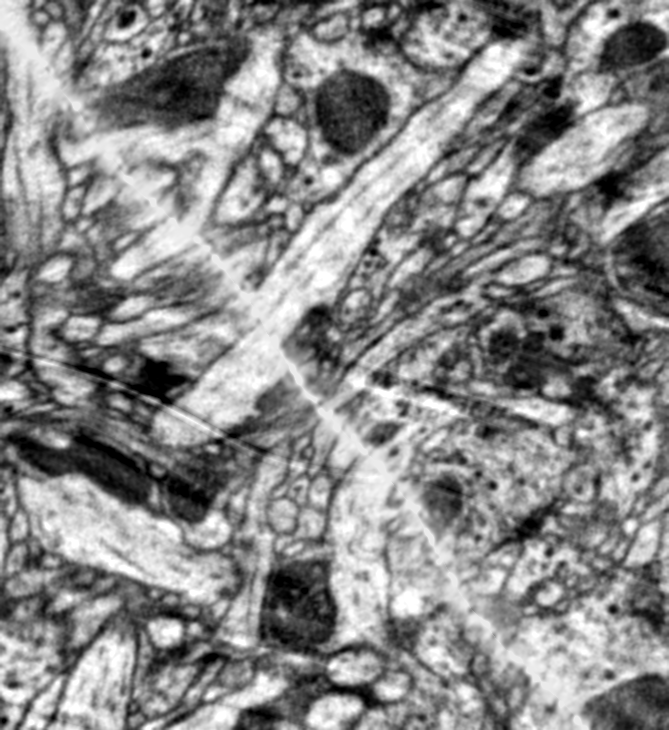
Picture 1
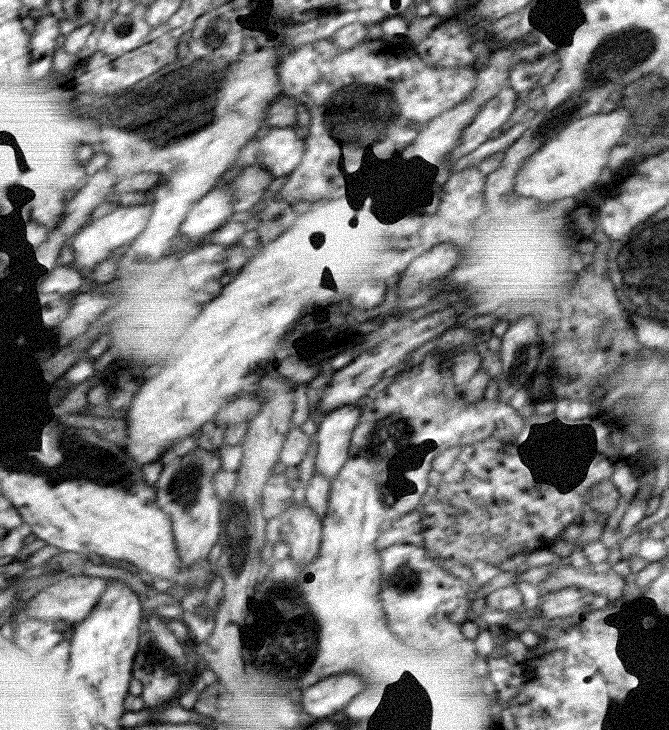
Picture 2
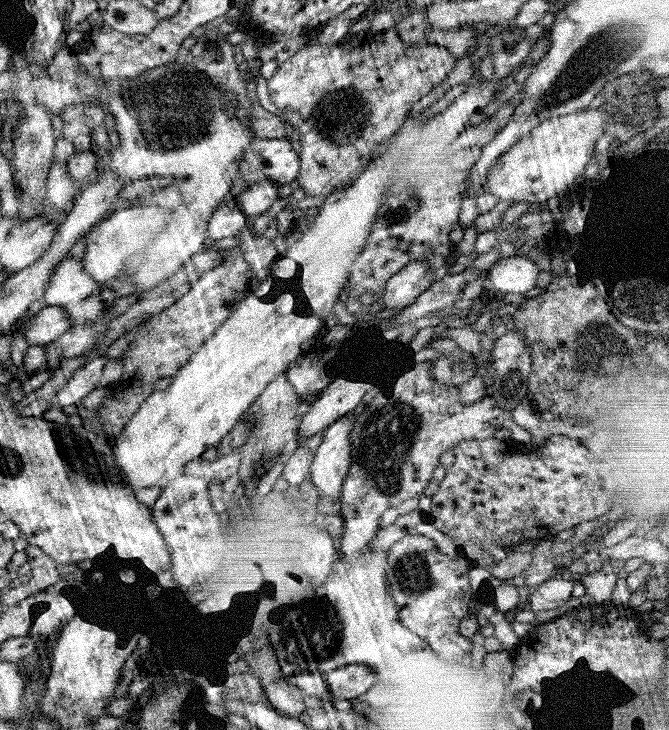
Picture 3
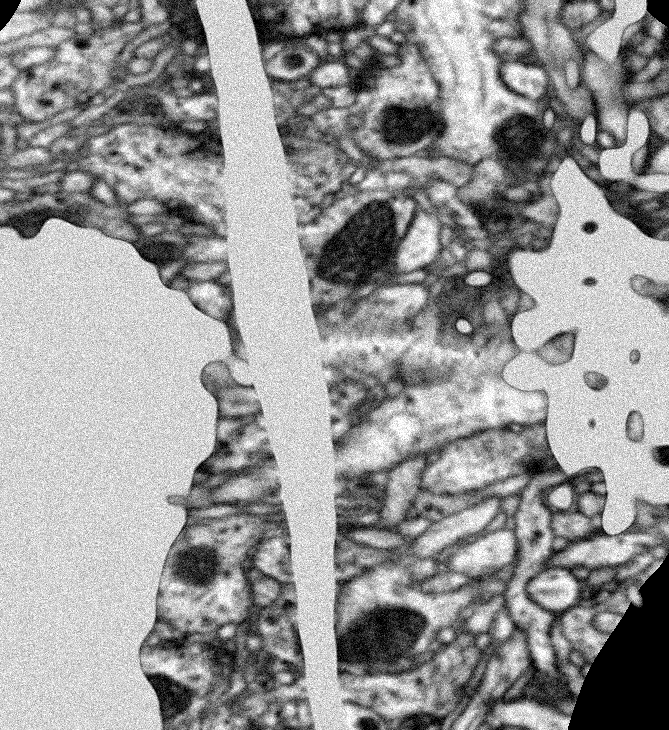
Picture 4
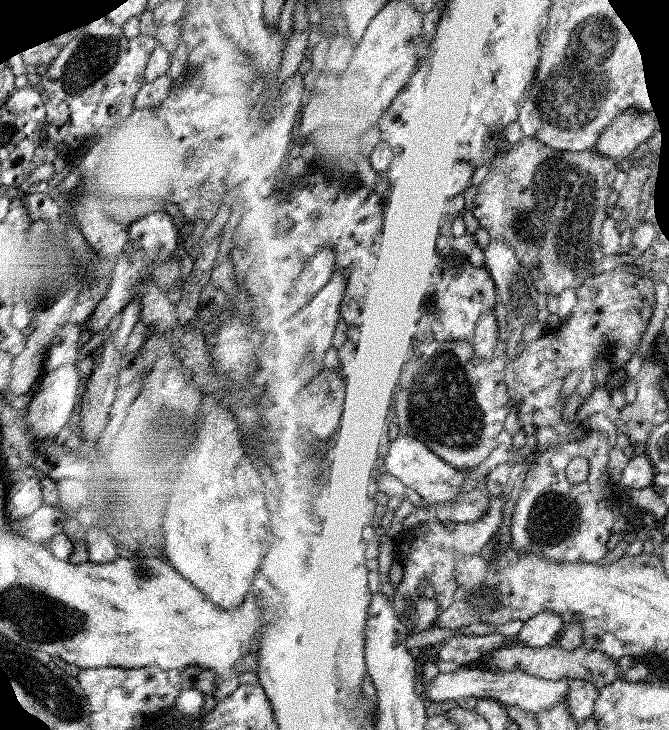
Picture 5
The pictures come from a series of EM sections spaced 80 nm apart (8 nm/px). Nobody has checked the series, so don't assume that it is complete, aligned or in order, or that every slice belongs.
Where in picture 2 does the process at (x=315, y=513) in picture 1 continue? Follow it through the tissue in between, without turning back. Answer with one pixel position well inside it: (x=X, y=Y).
(x=299, y=525)

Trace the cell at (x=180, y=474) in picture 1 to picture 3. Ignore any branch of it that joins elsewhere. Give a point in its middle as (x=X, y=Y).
(x=192, y=528)

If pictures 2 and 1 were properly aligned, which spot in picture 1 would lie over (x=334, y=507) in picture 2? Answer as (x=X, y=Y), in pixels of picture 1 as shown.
(x=339, y=515)

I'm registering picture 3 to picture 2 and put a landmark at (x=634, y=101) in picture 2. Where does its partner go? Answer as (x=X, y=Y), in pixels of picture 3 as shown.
(x=625, y=91)

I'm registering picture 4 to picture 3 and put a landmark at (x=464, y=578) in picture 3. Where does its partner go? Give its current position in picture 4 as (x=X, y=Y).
(x=357, y=106)

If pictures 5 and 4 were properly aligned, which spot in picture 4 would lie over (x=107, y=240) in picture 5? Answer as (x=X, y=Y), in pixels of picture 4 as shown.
(x=340, y=595)

